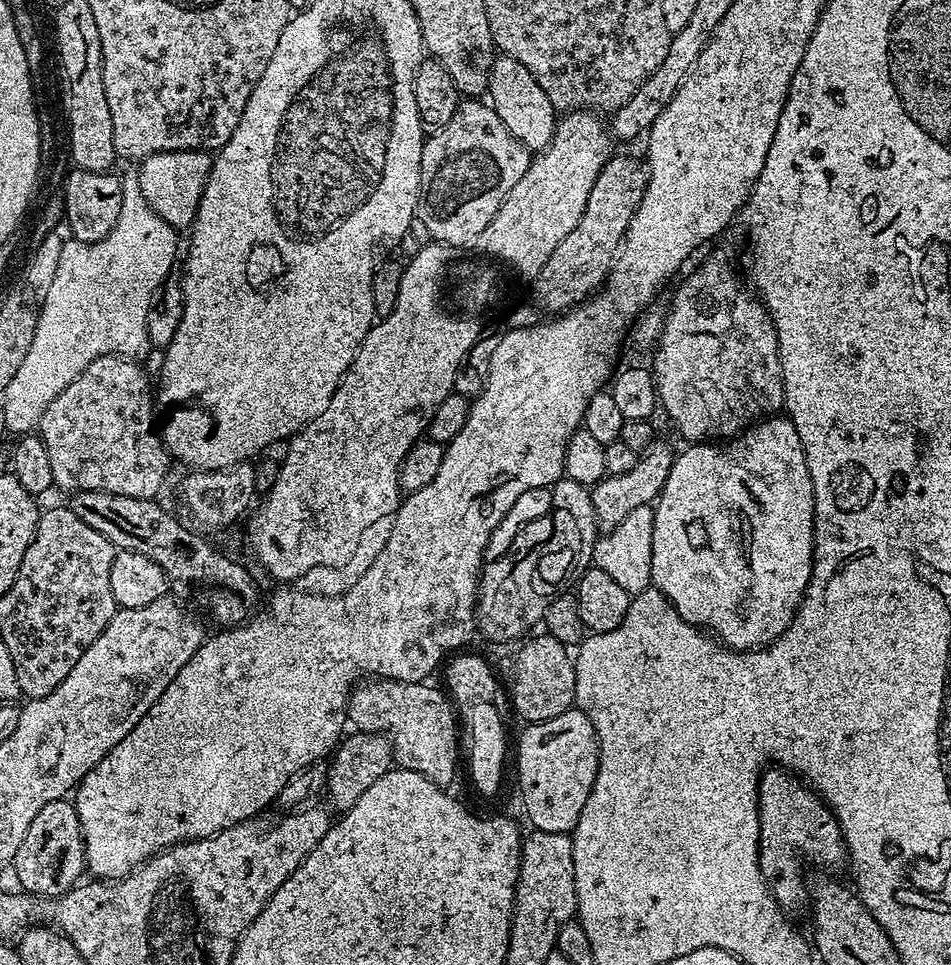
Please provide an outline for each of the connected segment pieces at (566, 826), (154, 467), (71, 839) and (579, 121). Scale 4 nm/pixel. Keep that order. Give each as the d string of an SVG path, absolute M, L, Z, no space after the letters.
M573 706L558 714L558 718L528 724L525 729L520 745L514 748L524 812L537 832L571 833L578 818L582 818L582 806L586 806L586 798L590 798L600 765L600 747L594 726L584 712Z
M103 356L90 362L90 366L86 366L86 370L82 370L82 374L78 374L78 378L74 378L74 382L70 382L70 386L46 406L46 414L42 414L38 425L38 435L46 446L57 489L61 488L65 494L105 492L147 500L161 495L160 487L168 476L170 453L164 447L157 421L156 424L152 421L154 388L148 385L148 381L149 374L135 359Z
M71 799L46 802L38 815L30 822L18 854L14 854L10 865L16 871L16 880L23 891L31 896L61 896L81 883L85 875L84 839L82 826L78 822L75 803Z
M582 110L561 115L556 121L554 138L543 152L531 157L526 174L518 178L514 190L506 194L506 202L494 214L490 226L480 235L478 248L488 256L493 256L500 263L500 268L508 276L516 280L535 281L536 276L546 266L546 258L554 254L554 246L578 226L582 214L586 210L586 202L590 198L590 190L594 190L594 182L598 182L600 171L603 170L614 155L614 137L609 125L600 120L601 117L593 111Z

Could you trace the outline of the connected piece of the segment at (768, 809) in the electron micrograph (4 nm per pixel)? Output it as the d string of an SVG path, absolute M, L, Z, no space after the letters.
M769 766L760 773L761 874L771 896L781 908L791 910L806 900L804 863L836 864L846 856L844 835L832 809L820 793L801 777L779 767Z

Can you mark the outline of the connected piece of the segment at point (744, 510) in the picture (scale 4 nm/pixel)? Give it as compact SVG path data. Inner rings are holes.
M777 414L753 424L751 428L741 432L739 436L729 439L727 442L692 442L687 447L688 449L681 456L679 453L673 459L670 478L666 478L666 486L660 491L660 495L654 501L656 513L654 514L654 554L650 554L651 587L658 589L676 607L682 619L690 622L695 628L703 628L709 633L715 634L721 644L727 644L729 648L737 652L751 652L758 648L767 648L788 629L790 622L794 622L796 611L800 609L800 603L804 601L804 595L812 577L812 559L814 558L814 546L816 545L816 539L814 538L814 486L810 478L810 470L806 466L806 454L802 450L802 438L798 438L798 430L792 420Z

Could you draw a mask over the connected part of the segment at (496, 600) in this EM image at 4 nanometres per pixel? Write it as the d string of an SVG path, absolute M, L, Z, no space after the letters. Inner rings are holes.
M561 478L552 485L551 492L551 512L518 530L508 552L497 560L485 563L482 569L476 601L476 623L481 637L484 635L488 640L519 641L525 634L531 633L531 628L543 621L550 602L554 602L554 598L561 595L563 588L560 587L563 586L564 579L577 575L576 567L586 560L586 549L590 550L597 542L598 529L591 491L576 481Z

